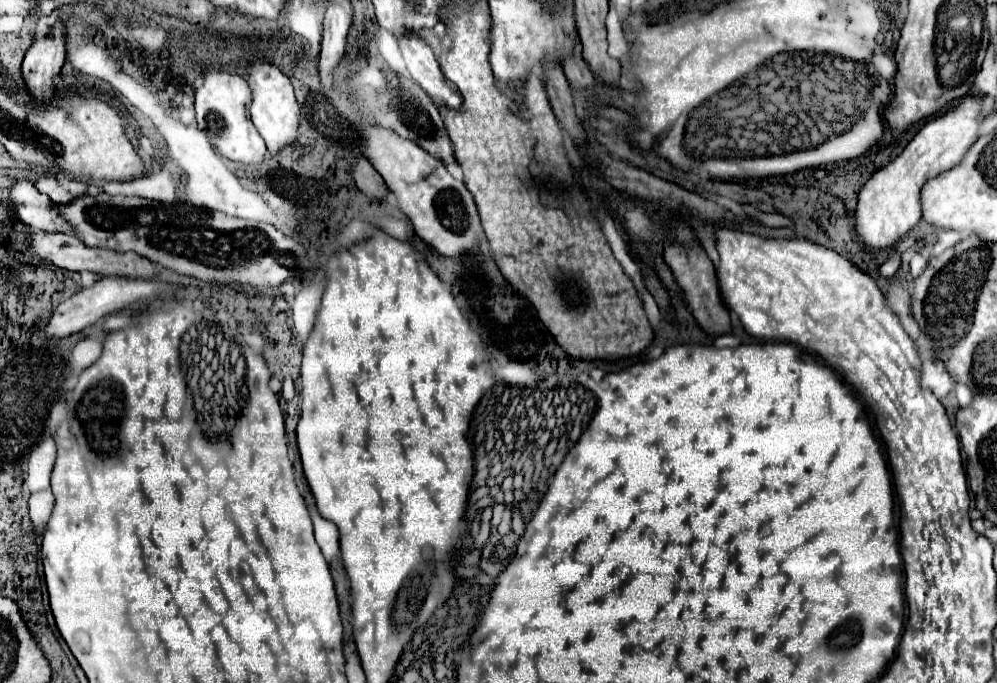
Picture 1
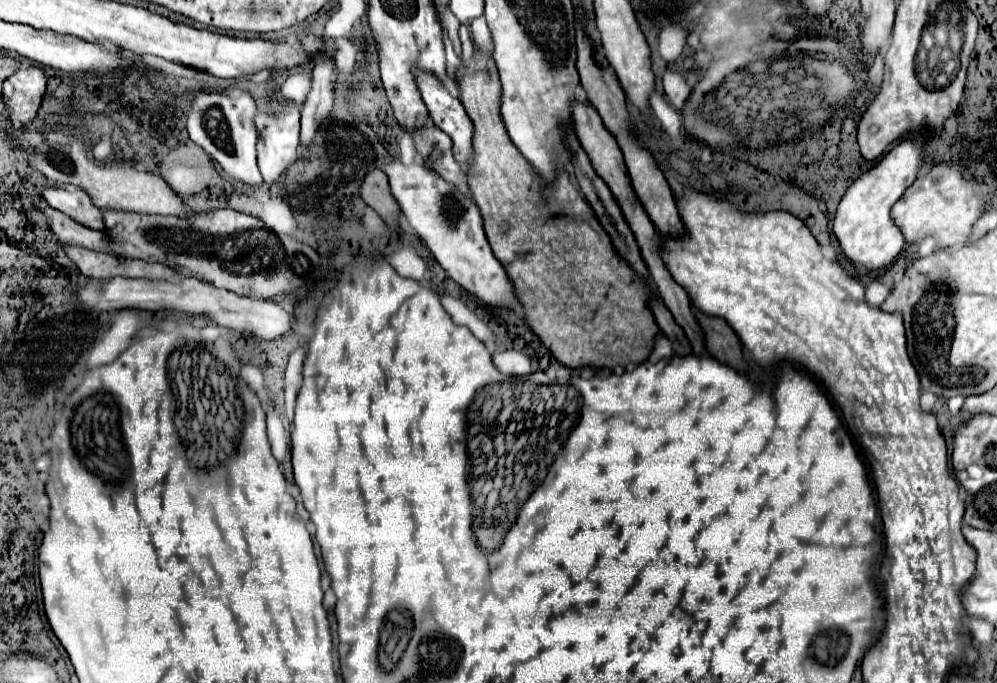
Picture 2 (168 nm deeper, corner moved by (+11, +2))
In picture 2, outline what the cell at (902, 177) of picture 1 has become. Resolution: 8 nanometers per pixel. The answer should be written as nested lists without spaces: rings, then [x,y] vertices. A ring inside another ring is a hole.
[[[911,139],[897,143],[873,169],[861,173],[843,195],[837,215],[833,219],[833,233],[843,253],[867,271],[887,267],[901,251],[905,239],[899,227],[891,219],[891,207],[901,199],[903,191],[915,181],[925,165],[925,149],[915,145]]]

